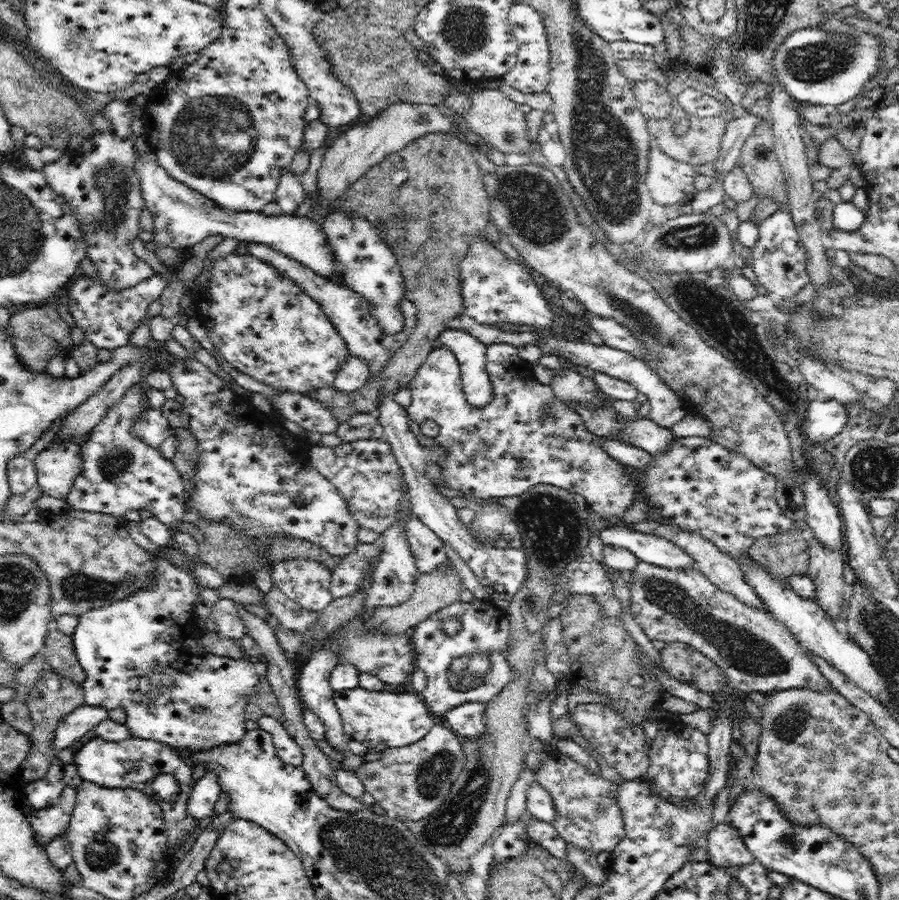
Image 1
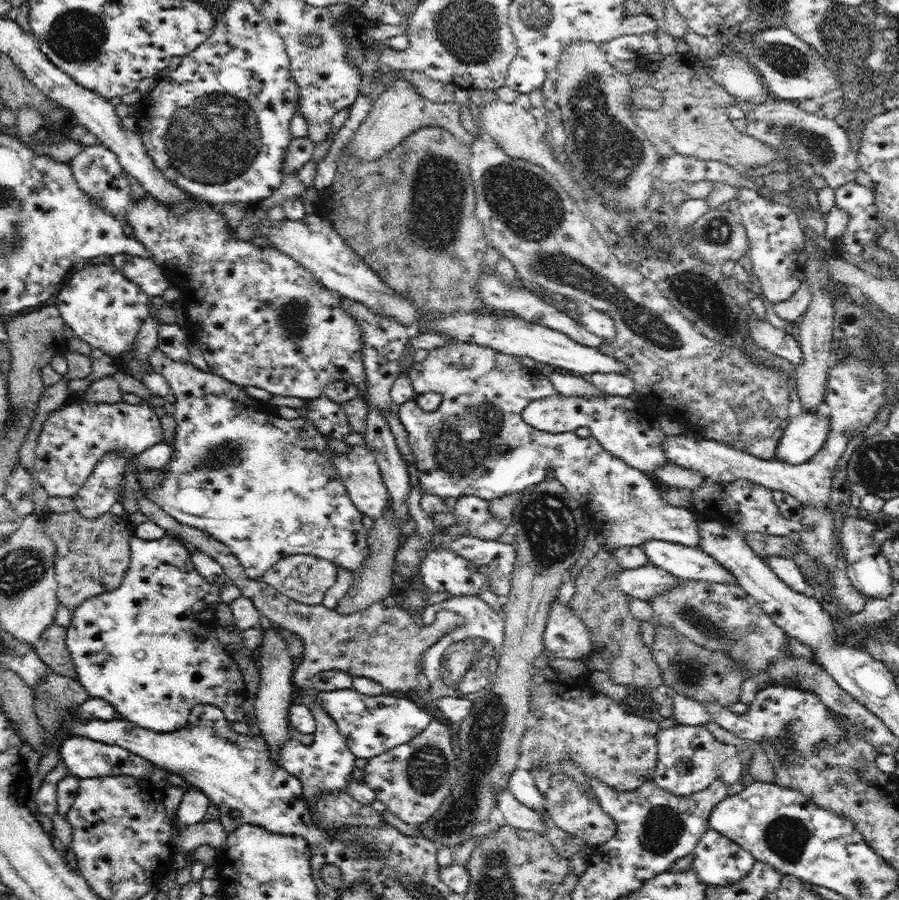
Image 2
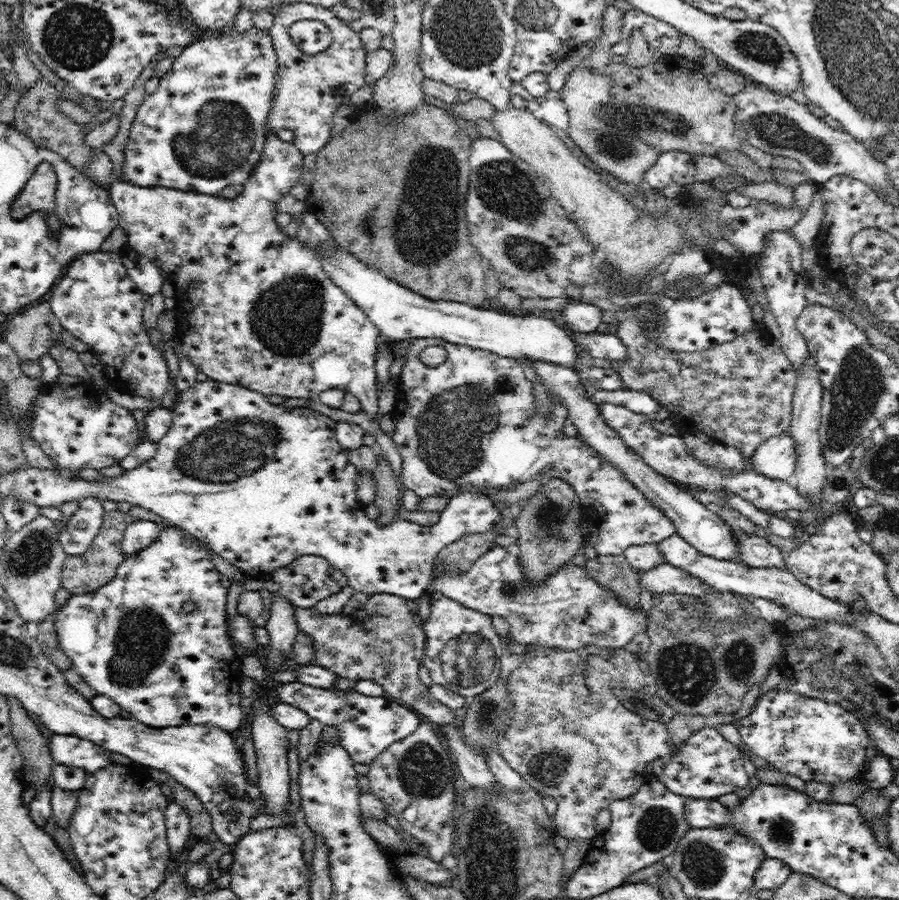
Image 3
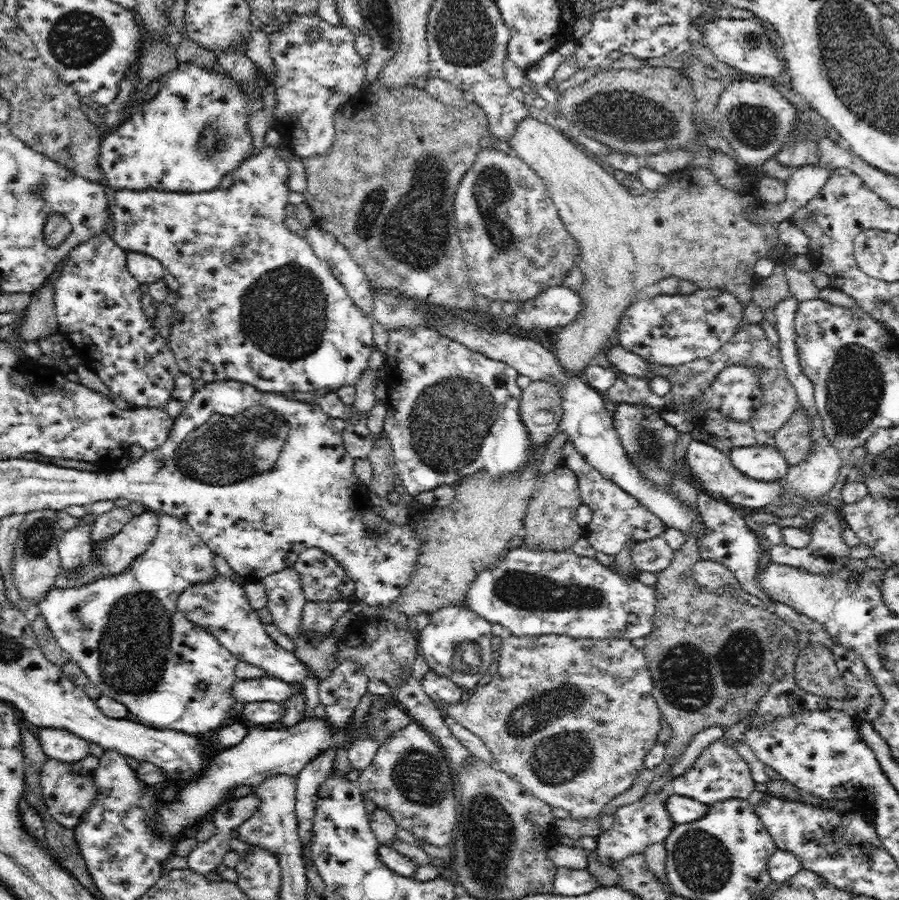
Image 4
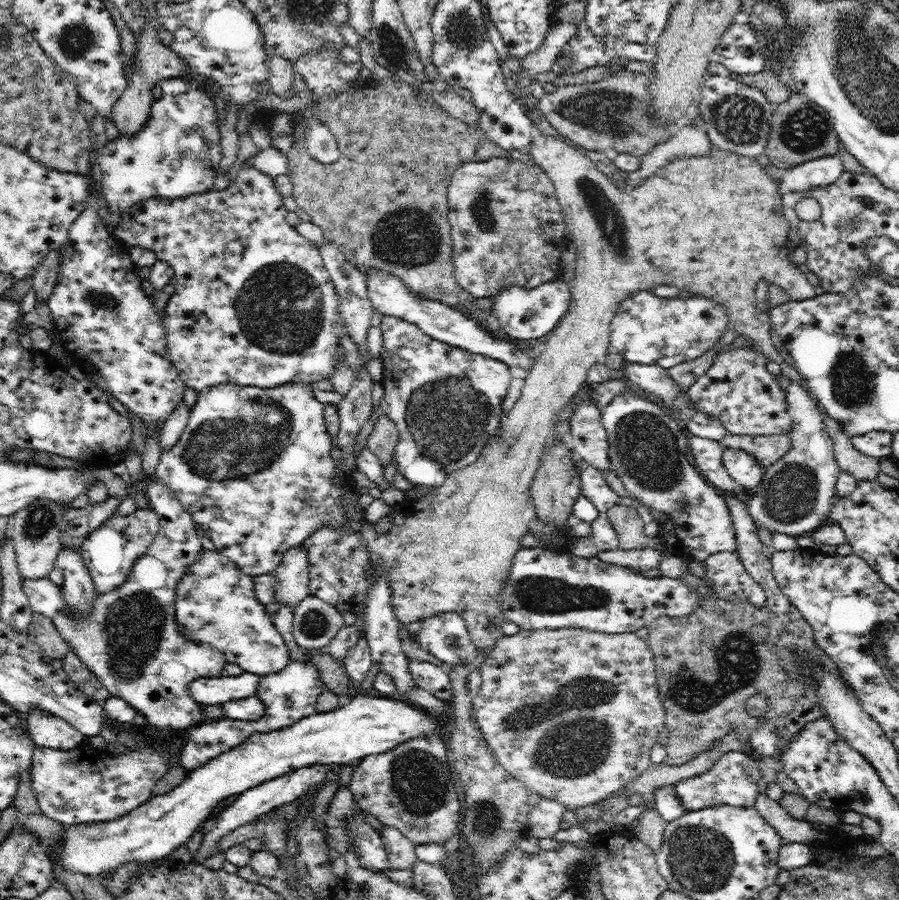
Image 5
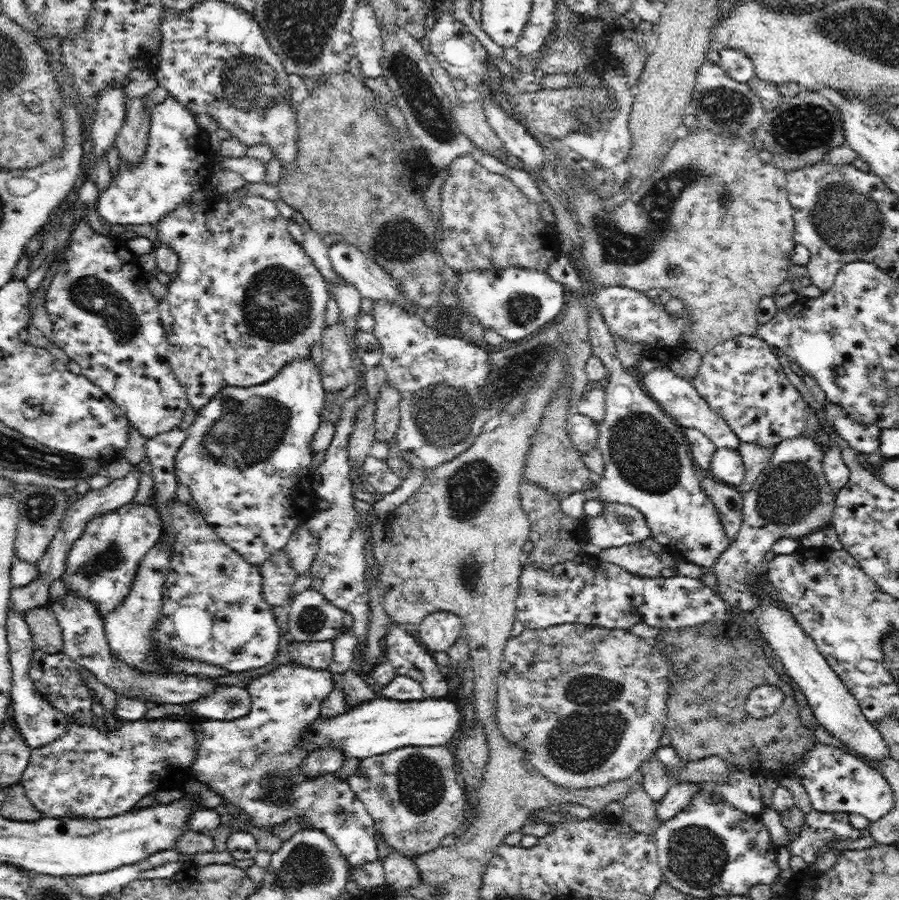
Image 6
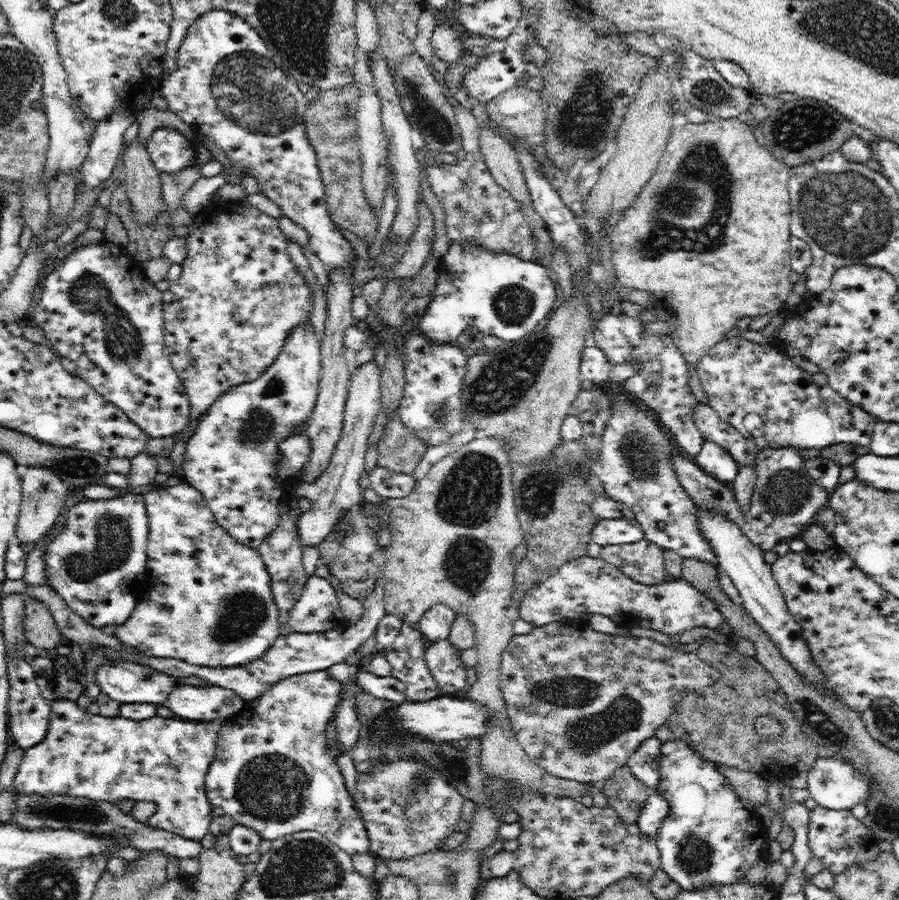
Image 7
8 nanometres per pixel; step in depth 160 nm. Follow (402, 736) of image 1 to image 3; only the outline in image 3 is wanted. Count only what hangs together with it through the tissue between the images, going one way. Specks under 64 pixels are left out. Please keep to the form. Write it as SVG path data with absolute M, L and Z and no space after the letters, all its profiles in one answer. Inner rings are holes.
M298 680L264 687L263 692L268 693L273 701L291 704L303 710L311 719L319 720L324 725L333 726L338 731L339 742L355 764L370 765L376 755L380 755L384 750L387 750L392 742L402 740L408 734L412 734L418 728L418 725L424 721L417 711L386 695L372 697L360 694L358 691L332 691L332 689L305 685Z

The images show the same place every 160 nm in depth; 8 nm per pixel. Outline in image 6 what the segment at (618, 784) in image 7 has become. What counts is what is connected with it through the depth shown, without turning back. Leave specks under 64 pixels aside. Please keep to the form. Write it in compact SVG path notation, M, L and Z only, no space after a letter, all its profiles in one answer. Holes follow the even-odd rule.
M642 785L635 788L622 800L624 813L621 817L634 831L652 834L663 824L658 819L655 801L645 792Z

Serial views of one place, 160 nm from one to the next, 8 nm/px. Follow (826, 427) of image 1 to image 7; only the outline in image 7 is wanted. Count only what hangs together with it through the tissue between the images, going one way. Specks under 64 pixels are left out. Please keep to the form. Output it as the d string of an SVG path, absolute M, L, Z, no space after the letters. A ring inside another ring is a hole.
M704 440L694 461L708 474L723 482L733 482L740 467L724 447L708 440Z

